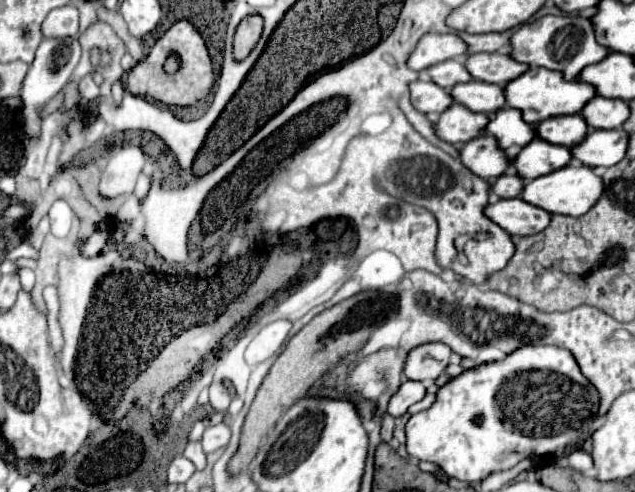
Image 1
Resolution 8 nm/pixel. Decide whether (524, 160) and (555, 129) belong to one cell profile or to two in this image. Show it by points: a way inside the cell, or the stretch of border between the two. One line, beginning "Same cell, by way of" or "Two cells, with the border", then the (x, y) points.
Two cells, with the border (536, 136), (539, 139), (543, 139), (543, 141), (547, 141), (547, 143), (552, 143), (553, 145), (563, 145), (563, 147), (570, 148)

